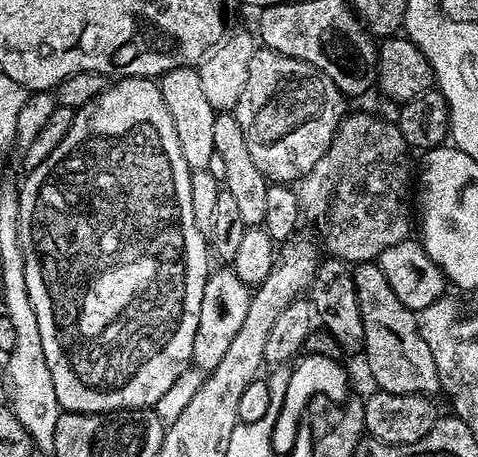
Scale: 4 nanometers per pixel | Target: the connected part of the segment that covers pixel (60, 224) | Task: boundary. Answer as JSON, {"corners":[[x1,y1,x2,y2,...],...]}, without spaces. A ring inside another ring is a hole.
{"corners":[[146,76,116,79,97,98,76,108,73,126,69,126,69,134,61,138,61,146,57,146,41,166,26,173,19,188,19,241,25,258,25,290,29,290,29,302,33,302,33,310,37,313,45,366,49,366,53,390,57,390,57,402,62,411,116,412,122,408,151,408,165,390,192,367,193,334,197,334,201,298,209,275,209,240,193,218,191,174,191,168,181,154,181,142,177,142,177,130,173,130,169,106,165,106,165,98,161,98,158,83]]}

